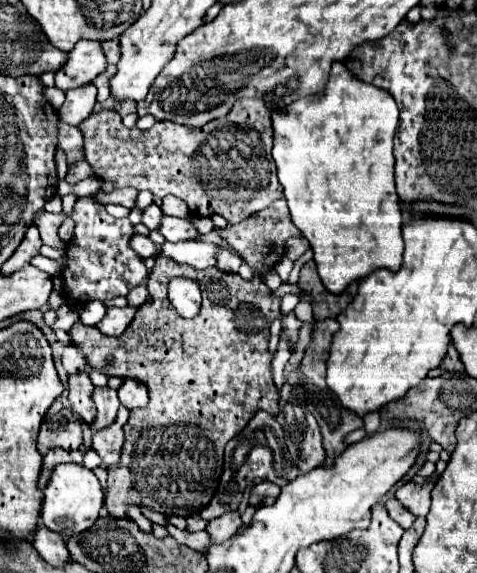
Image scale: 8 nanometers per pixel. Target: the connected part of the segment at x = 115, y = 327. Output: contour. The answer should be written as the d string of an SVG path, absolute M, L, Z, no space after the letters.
M126 306L126 308L108 308L106 316L96 326L98 326L100 332L104 332L108 336L120 336L128 328L128 324L132 322L134 312L136 312L136 308L130 308L130 306Z

